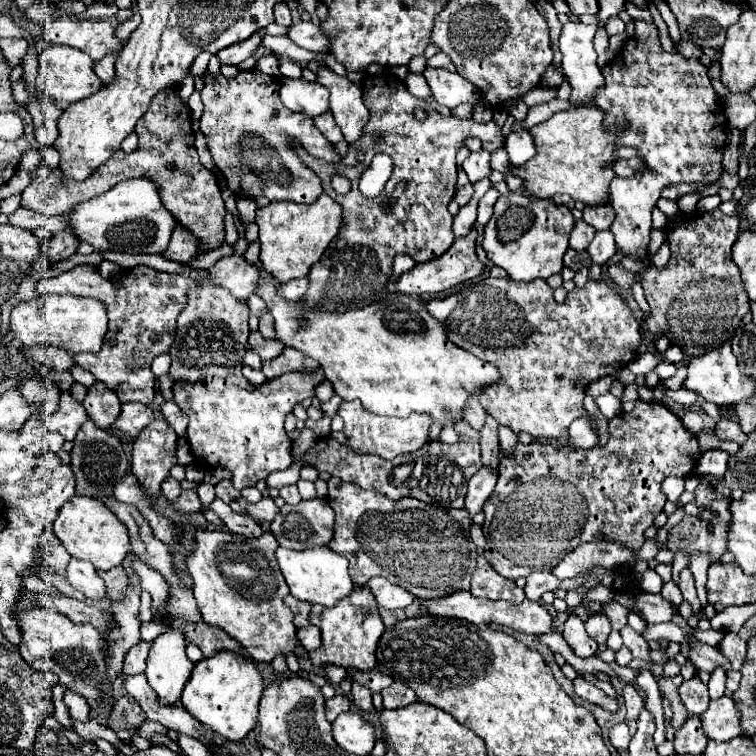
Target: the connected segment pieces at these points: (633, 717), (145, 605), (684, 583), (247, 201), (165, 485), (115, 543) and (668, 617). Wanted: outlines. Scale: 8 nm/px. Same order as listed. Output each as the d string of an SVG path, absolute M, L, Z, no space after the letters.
M625 686L625 690L623 690L623 698L625 698L625 706L627 706L627 726L633 732L637 728L637 718L639 718L639 712L645 702L639 696L639 692L629 686Z
M142 591L141 596L141 607L139 619L141 622L148 622L152 619L151 607L151 597L148 592Z
M683 568L681 574L679 574L679 590L683 594L683 598L691 604L693 612L699 614L701 612L701 602L697 598L697 590L695 590L695 580L693 580L693 574L689 568Z
M239 198L237 200L237 212L239 212L239 220L247 226L251 222L255 222L255 210L257 204L253 198Z
M171 476L167 477L161 484L161 493L165 494L165 498L169 502L175 502L179 498L179 494L181 494L180 482Z
M81 496L69 498L57 514L55 534L59 536L59 540L73 558L87 560L97 570L111 570L119 566L131 552L125 524L121 524L117 516L113 516L113 512L95 498L81 498Z
M647 592L635 596L635 608L649 624L671 622L673 616L679 614L679 608L667 602L661 594L647 594Z

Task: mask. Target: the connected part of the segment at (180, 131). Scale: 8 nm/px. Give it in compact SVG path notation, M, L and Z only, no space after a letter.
M169 90L157 92L157 96L151 100L151 108L141 116L139 124L135 126L135 132L139 136L139 148L133 154L111 156L93 172L93 176L89 176L89 180L53 184L53 180L57 180L57 170L47 166L39 168L37 176L21 192L21 208L37 210L47 216L65 214L71 212L73 204L101 196L117 182L145 176L161 186L161 200L165 202L165 208L177 218L177 222L189 228L199 240L205 240L205 250L215 250L217 246L221 246L225 240L223 216L227 214L227 210L223 206L215 174L205 170L199 162L197 150L193 146L191 110L187 108L187 104L183 100L181 104L175 102L175 94Z

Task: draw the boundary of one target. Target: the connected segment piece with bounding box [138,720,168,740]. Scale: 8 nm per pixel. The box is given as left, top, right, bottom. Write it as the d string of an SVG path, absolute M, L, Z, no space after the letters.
M146 720L142 723L142 725L139 728L138 734L142 738L148 740L148 737L151 736L151 731L164 734L164 735L168 734L168 729L165 726L159 724L159 722L153 722L150 720Z

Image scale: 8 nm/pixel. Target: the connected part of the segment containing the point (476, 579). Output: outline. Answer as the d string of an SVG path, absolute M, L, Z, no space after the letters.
M483 556L477 558L477 568L471 580L471 594L487 600L507 600L511 604L521 604L525 600L525 592L513 580L501 578L497 572L493 572L491 564Z

